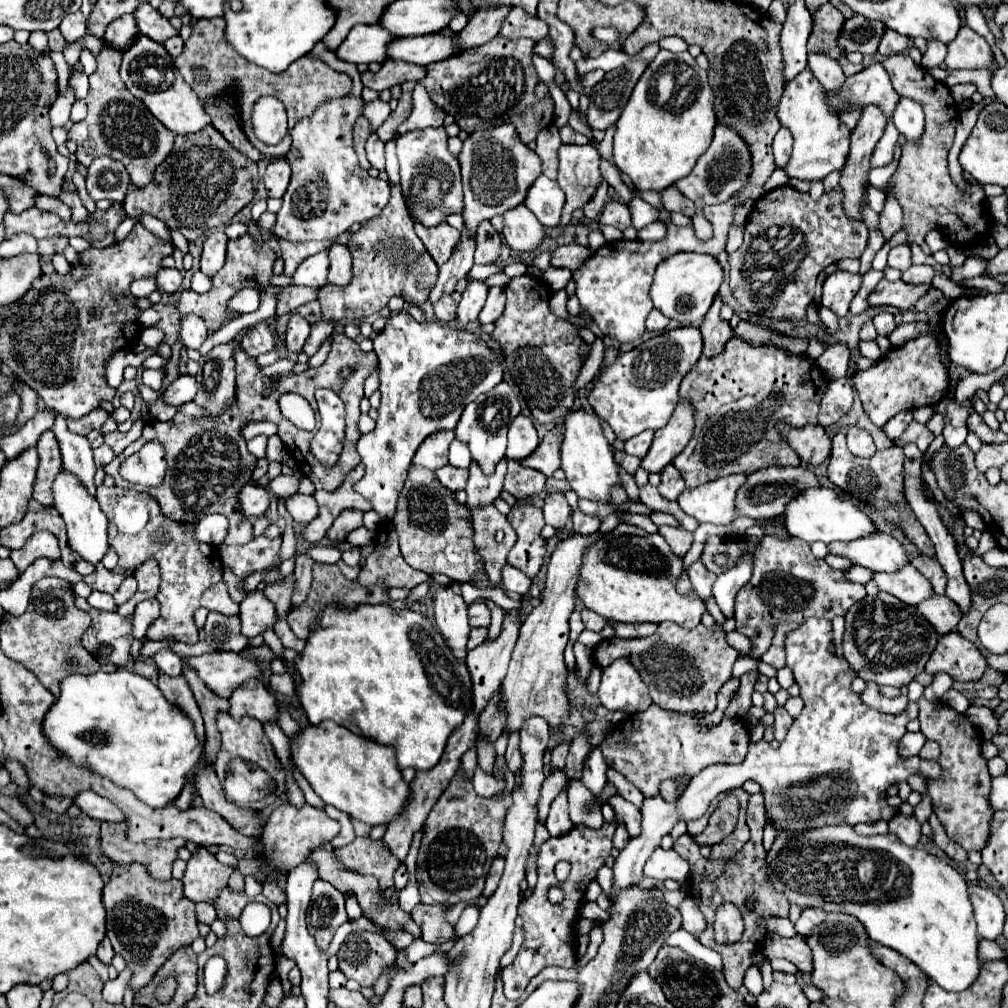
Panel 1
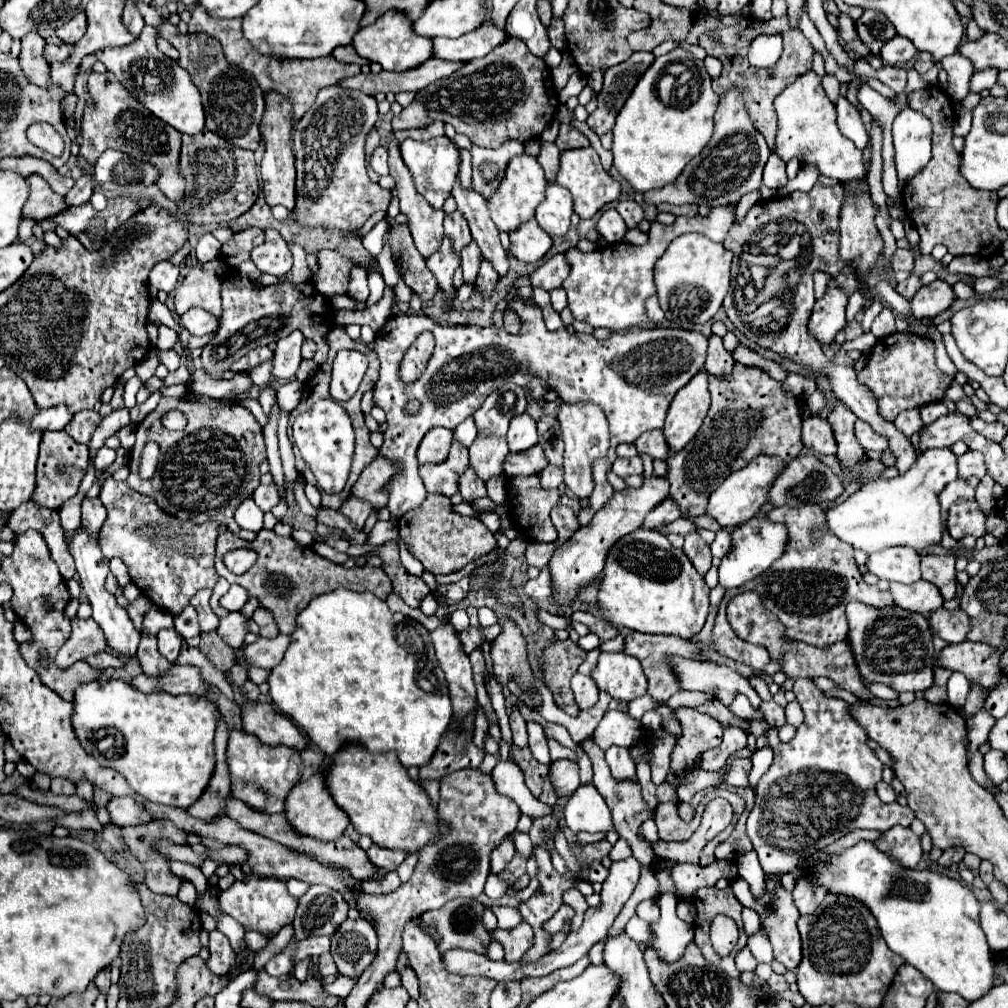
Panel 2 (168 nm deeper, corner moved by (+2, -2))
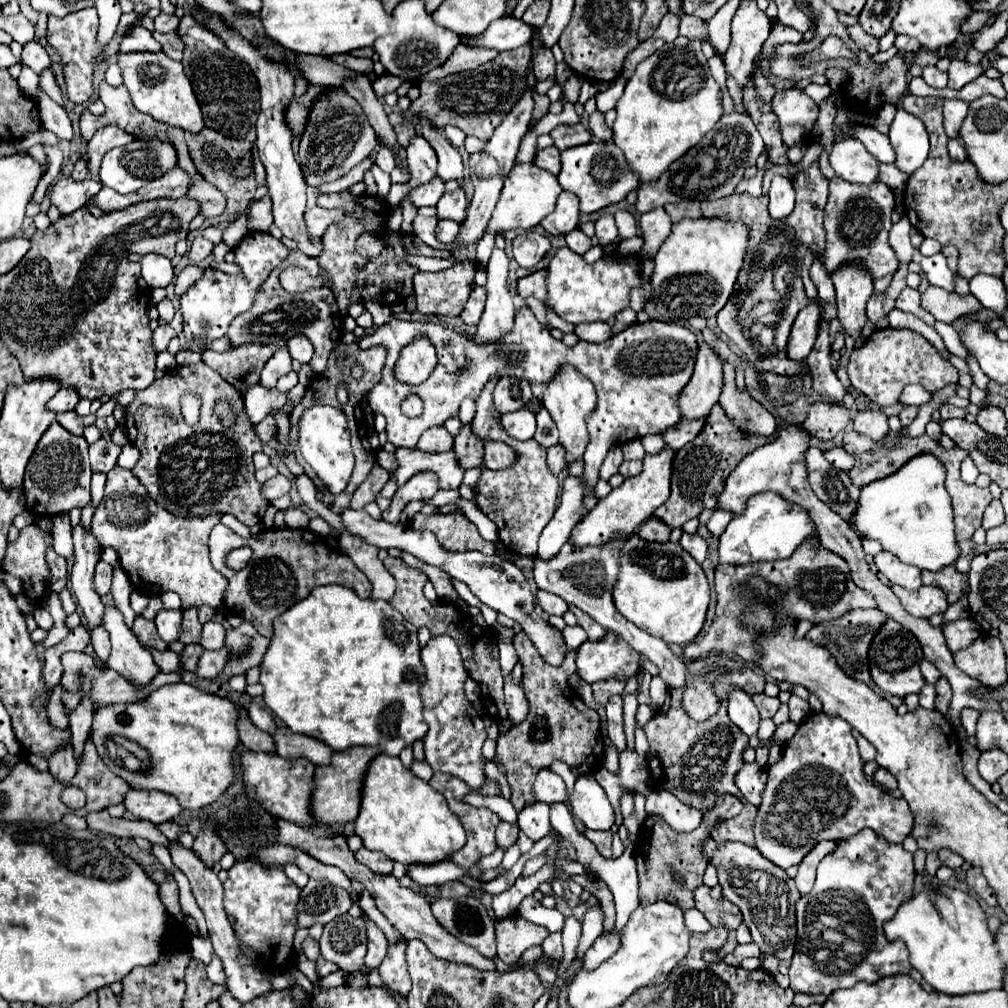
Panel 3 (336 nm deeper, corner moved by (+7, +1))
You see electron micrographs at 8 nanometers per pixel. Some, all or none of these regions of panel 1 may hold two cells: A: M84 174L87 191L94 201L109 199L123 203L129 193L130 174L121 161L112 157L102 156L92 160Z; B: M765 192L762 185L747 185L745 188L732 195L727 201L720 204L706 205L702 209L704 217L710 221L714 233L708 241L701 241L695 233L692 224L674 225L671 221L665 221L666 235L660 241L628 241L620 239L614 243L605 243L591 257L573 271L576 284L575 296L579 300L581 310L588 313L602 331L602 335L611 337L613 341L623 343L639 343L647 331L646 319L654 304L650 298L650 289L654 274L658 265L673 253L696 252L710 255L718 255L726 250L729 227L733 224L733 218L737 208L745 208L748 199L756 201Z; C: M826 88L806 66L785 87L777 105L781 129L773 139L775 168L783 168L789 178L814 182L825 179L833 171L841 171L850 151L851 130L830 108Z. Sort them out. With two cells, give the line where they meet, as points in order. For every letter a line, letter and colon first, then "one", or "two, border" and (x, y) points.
A: one
B: one
C: two, border (781, 127), (785, 127), (790, 132), (792, 138), (790, 155), (784, 168)

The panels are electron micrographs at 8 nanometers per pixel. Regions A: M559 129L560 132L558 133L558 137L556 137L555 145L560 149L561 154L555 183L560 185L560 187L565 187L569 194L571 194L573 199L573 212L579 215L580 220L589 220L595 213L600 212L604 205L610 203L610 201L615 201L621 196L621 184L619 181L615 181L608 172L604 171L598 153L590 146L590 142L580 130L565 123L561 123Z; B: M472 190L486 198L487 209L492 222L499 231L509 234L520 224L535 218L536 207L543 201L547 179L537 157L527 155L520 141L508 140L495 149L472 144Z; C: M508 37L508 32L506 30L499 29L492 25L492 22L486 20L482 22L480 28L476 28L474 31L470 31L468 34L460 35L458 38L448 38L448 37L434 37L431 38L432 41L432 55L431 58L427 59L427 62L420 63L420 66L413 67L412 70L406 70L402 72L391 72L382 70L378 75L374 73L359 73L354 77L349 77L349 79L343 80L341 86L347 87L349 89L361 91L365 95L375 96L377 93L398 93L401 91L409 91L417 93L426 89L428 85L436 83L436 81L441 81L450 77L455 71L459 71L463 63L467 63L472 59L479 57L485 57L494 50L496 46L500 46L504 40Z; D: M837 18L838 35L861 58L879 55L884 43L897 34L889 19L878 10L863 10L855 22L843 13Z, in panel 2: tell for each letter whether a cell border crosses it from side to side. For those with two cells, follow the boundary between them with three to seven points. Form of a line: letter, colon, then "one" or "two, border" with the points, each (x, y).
A: two, border (589, 146), (567, 148), (560, 151)
B: two, border (524, 152), (517, 154), (506, 165), (498, 185), (491, 195), (486, 198)
C: two, border (431, 58), (460, 61), (462, 63)
D: two, border (855, 22), (856, 34), (871, 55)

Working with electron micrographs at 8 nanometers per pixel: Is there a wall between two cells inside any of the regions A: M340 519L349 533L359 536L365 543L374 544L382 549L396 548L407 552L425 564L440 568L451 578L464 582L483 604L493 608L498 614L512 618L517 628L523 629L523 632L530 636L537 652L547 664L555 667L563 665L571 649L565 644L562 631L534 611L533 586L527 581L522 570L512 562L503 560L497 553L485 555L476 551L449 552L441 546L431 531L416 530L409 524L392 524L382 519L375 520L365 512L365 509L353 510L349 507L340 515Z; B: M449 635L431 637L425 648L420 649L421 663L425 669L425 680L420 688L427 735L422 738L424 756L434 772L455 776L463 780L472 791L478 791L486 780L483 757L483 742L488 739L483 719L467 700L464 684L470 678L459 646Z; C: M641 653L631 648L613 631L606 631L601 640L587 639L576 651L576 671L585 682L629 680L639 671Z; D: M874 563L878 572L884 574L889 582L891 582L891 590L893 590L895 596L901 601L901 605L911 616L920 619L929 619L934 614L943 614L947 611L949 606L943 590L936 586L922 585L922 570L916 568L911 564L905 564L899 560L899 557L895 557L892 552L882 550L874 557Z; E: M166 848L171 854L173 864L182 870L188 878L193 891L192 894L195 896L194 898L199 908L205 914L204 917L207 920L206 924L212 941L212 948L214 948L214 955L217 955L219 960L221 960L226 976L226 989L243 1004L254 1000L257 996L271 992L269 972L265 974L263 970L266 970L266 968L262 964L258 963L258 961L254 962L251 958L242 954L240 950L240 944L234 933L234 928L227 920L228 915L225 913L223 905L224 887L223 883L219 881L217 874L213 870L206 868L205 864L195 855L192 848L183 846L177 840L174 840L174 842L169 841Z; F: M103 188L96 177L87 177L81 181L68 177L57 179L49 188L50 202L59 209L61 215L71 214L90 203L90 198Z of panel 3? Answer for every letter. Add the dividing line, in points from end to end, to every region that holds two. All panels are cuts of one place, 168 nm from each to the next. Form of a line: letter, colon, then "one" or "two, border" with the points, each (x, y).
A: one
B: one
C: one
D: two, border (921, 584), (916, 590), (910, 590), (897, 584), (892, 585)
E: one
F: one

